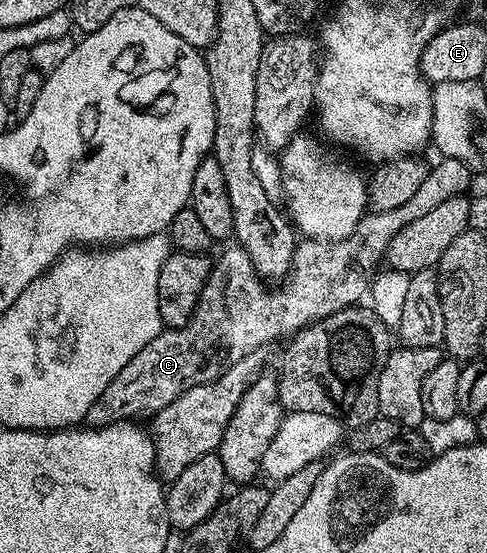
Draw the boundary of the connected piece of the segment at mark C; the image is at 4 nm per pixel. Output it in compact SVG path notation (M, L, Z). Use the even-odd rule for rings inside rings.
M445 158L439 159L438 162L438 165L435 163L431 167L428 178L424 178L420 190L416 190L416 194L412 194L412 198L408 198L404 206L396 206L396 210L383 212L367 211L348 238L333 242L303 239L295 247L294 262L284 280L286 285L276 289L275 292L269 292L265 288L267 285L263 277L258 275L258 271L252 266L243 248L231 246L224 249L219 254L218 260L216 256L213 261L206 285L202 287L202 295L199 296L188 323L183 328L166 328L156 338L152 338L152 342L148 342L148 346L144 346L144 350L140 350L140 354L136 354L136 358L132 358L132 362L128 362L128 366L124 366L124 370L120 370L120 374L112 378L112 382L108 382L104 394L100 394L90 403L85 423L95 428L103 428L109 424L134 422L142 418L138 416L153 417L155 412L164 410L168 402L176 402L180 394L192 390L192 386L200 386L204 382L212 382L220 378L224 370L228 370L233 364L240 362L240 358L252 354L256 349L270 346L273 340L278 340L281 336L293 337L302 328L309 328L311 324L326 316L336 314L345 308L355 307L361 301L358 299L367 295L379 271L378 263L380 265L383 263L392 238L396 238L396 234L400 234L404 226L416 222L416 218L424 218L424 214L430 213L435 206L440 206L440 202L453 196L461 196L467 191L466 187L470 184L468 164Z

